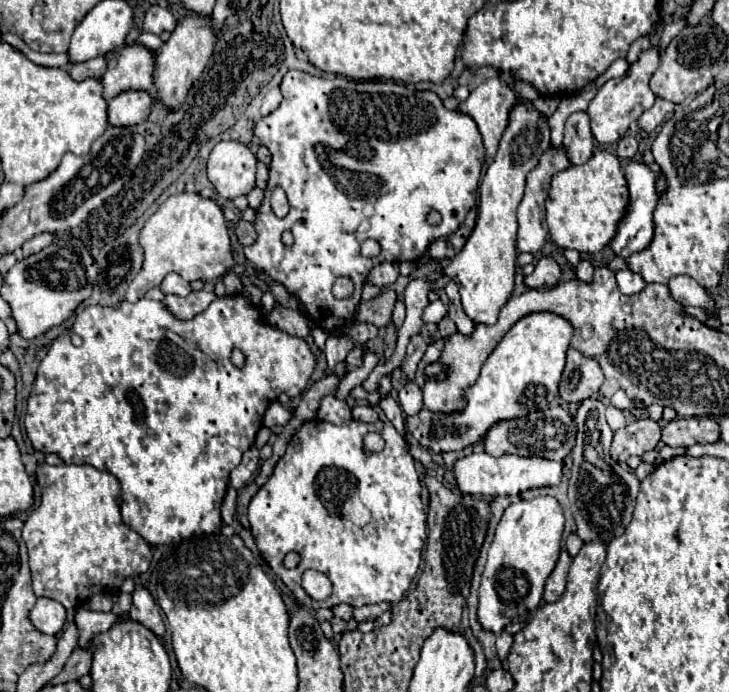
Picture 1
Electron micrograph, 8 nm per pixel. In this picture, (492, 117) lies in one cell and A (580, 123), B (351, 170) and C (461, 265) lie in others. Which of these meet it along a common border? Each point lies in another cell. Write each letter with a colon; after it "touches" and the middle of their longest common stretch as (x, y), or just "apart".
A: apart
B: touches (477, 129)
C: touches (504, 131)

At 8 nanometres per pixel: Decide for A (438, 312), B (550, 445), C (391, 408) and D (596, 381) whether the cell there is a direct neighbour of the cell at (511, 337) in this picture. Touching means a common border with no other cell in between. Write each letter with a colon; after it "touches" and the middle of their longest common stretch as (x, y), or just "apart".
A: apart
B: touches (511, 418)
C: touches (404, 424)
D: touches (561, 372)

